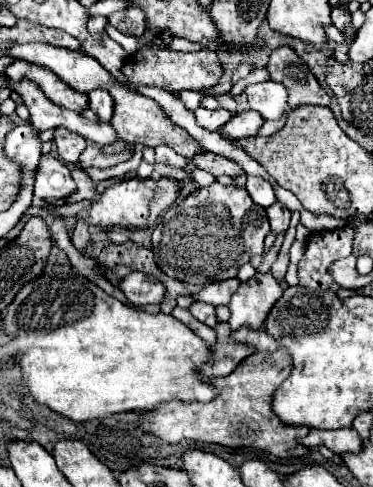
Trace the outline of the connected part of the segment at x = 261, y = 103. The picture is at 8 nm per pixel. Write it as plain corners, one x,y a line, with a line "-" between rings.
274,81
254,83
248,85
244,93
248,95
250,107
258,111
264,119
278,121
288,111
288,91
282,83
274,83

